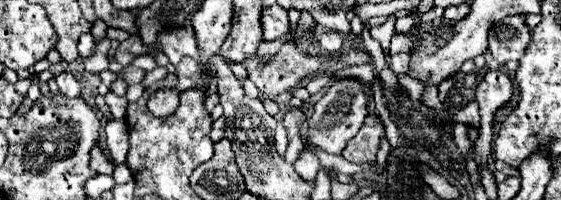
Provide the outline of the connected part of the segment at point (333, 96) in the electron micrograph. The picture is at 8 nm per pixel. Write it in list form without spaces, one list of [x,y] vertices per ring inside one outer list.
[[[344,79],[344,81],[334,81],[332,87],[324,93],[324,97],[314,105],[312,117],[308,119],[310,131],[308,131],[308,141],[314,147],[320,147],[326,153],[340,155],[346,147],[346,143],[358,133],[366,119],[366,95],[360,89],[360,83],[354,79]]]

